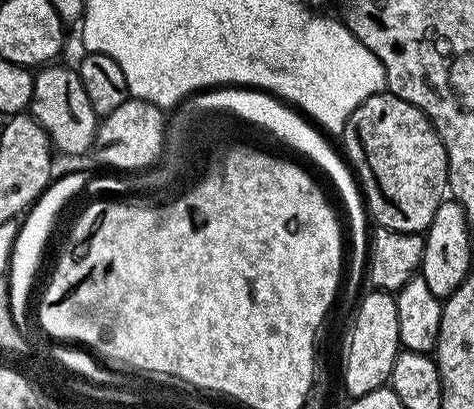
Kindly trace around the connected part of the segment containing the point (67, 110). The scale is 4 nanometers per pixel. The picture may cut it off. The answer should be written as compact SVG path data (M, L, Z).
M47 63L34 73L34 86L30 100L29 114L50 136L51 146L70 157L94 149L94 139L98 135L100 118L88 100L88 91L80 79L77 68L59 63Z

